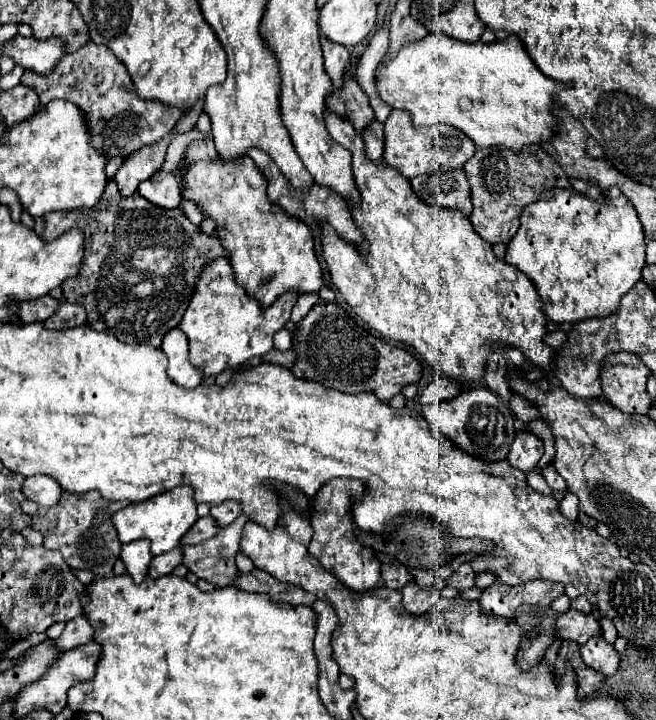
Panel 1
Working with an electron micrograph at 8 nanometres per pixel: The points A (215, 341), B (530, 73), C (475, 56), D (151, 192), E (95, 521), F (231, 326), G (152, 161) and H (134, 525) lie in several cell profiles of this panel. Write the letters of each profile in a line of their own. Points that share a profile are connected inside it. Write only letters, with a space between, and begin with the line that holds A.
A F
B C
D
E
G
H

